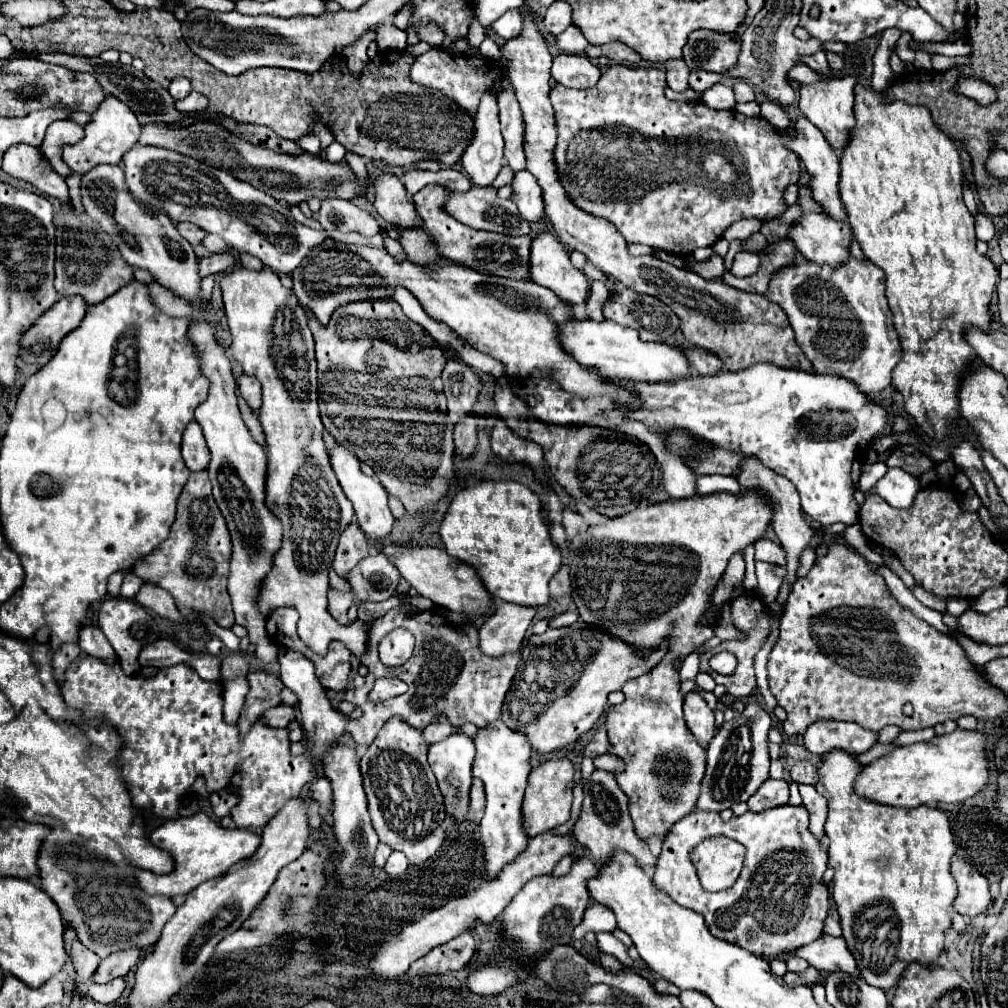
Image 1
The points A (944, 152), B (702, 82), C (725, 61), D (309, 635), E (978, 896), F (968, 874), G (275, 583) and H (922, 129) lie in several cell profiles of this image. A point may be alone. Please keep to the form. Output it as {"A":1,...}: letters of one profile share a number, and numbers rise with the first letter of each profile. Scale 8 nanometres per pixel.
{"A":1,"B":2,"C":3,"D":4,"E":5,"F":5,"G":4,"H":1}

